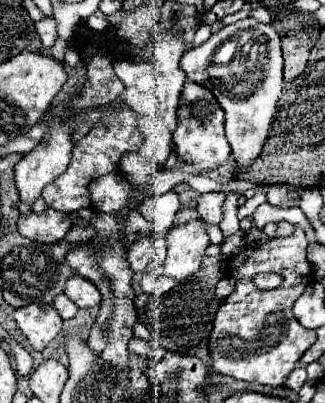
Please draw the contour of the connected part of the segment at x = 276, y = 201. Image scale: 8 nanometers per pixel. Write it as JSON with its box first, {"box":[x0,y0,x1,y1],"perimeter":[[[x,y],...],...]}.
{"box":[268,185,298,207],"perimeter":[[[270,185],[268,203],[270,205],[278,205],[278,207],[292,207],[292,205],[298,205],[298,197],[290,195],[288,185]]]}

